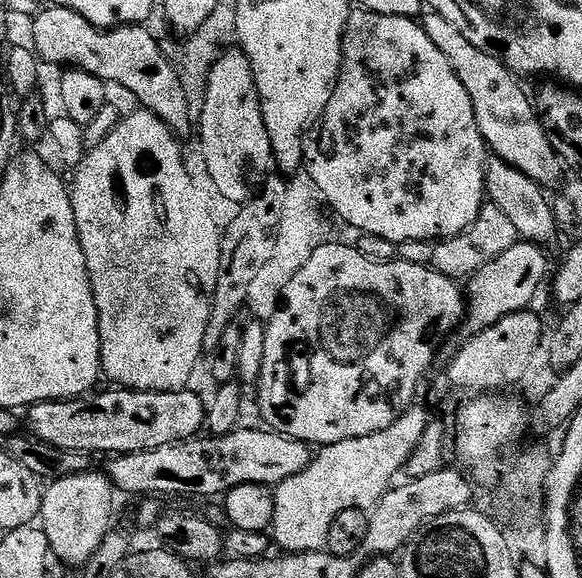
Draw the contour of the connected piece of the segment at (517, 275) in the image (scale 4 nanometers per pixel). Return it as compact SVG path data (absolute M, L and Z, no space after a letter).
M519 239L512 247L508 247L508 251L504 251L504 255L500 255L496 259L492 259L492 263L482 266L476 270L469 278L470 293L468 289L468 312L464 318L464 326L466 325L466 333L473 335L484 331L488 327L492 327L492 323L496 323L500 319L504 319L513 313L521 313L529 310L533 306L535 297L539 296L542 280L546 277L546 253L541 244L525 239Z

